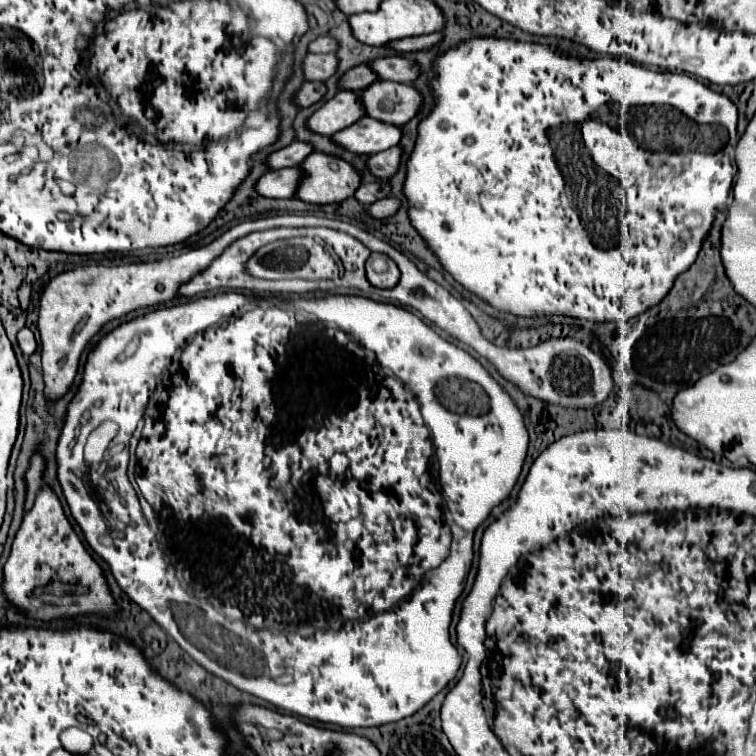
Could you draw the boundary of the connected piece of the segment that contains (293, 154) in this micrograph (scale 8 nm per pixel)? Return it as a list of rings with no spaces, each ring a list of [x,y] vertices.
[[[293,141],[291,145],[269,153],[267,167],[269,169],[283,169],[283,167],[295,167],[299,165],[309,153],[313,153],[313,147],[301,141]]]

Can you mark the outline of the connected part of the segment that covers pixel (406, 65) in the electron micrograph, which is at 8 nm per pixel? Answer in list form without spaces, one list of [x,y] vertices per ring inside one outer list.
[[[381,57],[369,63],[369,69],[375,71],[377,79],[395,81],[395,83],[413,83],[417,79],[417,67],[405,57]]]

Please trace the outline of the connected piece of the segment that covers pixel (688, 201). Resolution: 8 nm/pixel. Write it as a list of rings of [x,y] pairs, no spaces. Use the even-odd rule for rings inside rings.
[[[473,37],[467,41],[459,41],[457,45],[453,45],[445,53],[439,53],[433,59],[433,73],[435,77],[429,79],[429,89],[435,97],[433,109],[425,119],[419,121],[415,147],[405,165],[407,171],[403,181],[403,195],[409,203],[407,215],[411,225],[423,237],[425,245],[429,245],[443,269],[469,293],[477,295],[501,313],[511,313],[515,317],[563,315],[573,319],[585,319],[591,323],[627,323],[629,319],[655,307],[671,291],[677,275],[685,273],[695,263],[703,239],[707,237],[719,209],[731,205],[729,193],[735,173],[731,149],[735,149],[739,141],[737,135],[742,134],[739,133],[739,112],[737,121],[738,109],[725,95],[709,89],[707,85],[686,73],[649,71],[647,67],[627,63],[619,57],[577,59],[559,53],[553,45],[497,37]],[[671,109],[677,109],[685,115],[685,133],[679,133],[679,125],[671,121]]]

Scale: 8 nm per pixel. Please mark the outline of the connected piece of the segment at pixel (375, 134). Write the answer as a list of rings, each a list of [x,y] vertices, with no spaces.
[[[361,117],[351,127],[335,133],[331,139],[351,153],[373,155],[397,145],[401,139],[401,129],[395,125],[383,125],[371,117]]]

